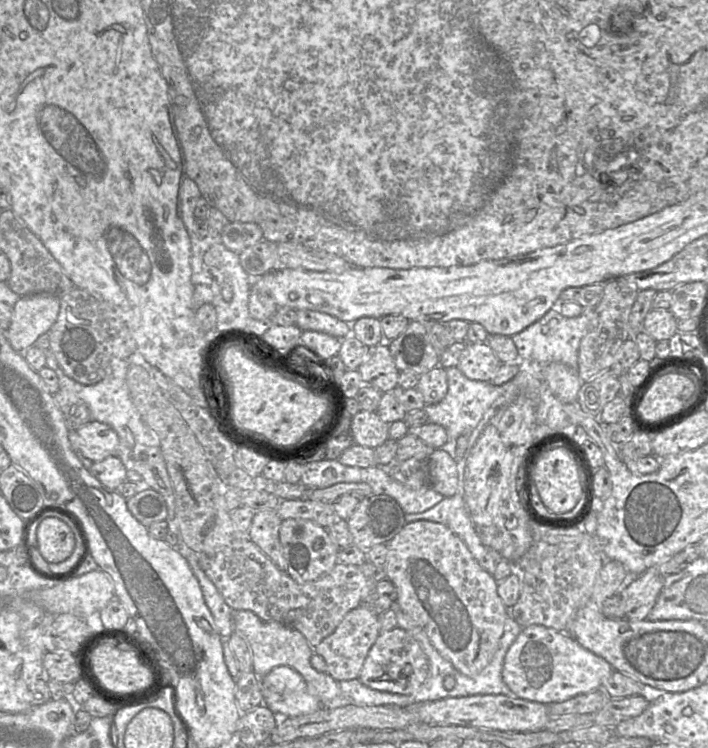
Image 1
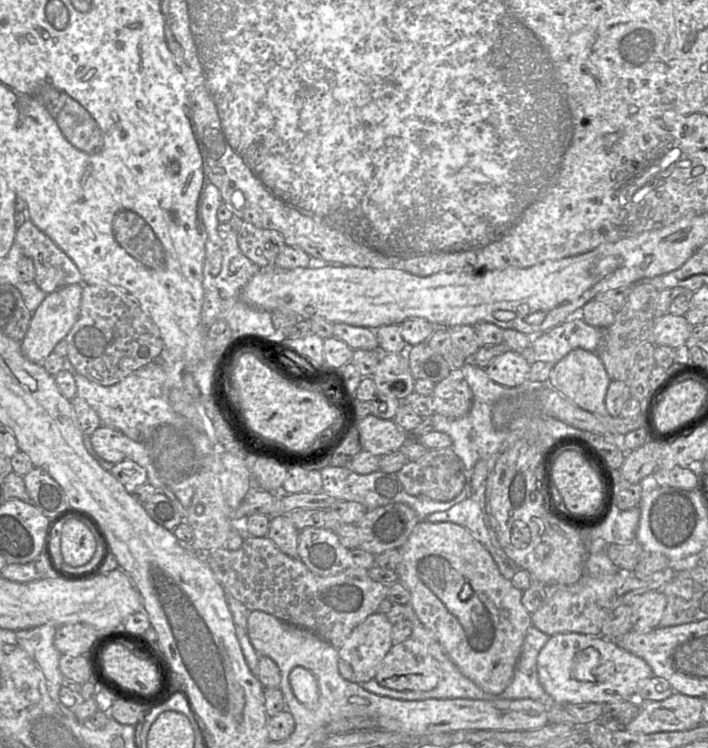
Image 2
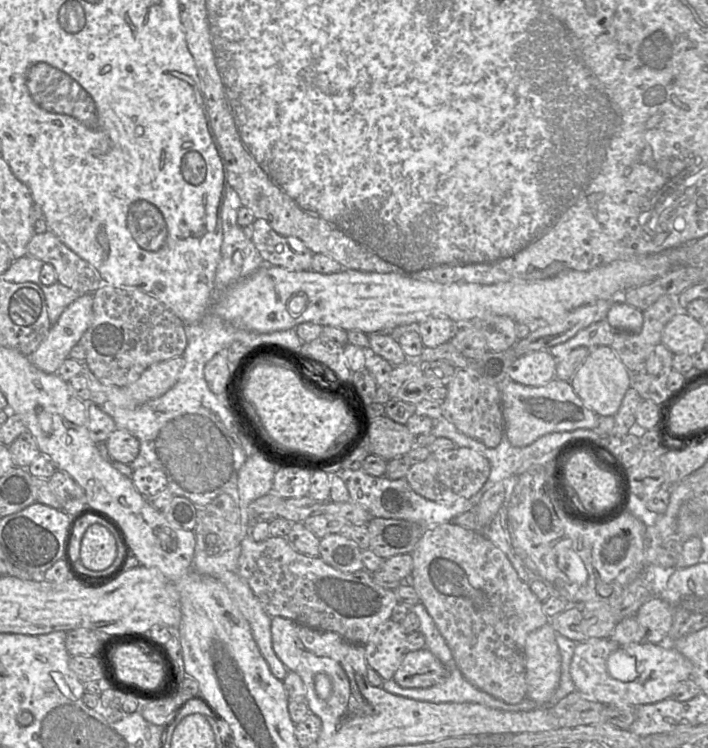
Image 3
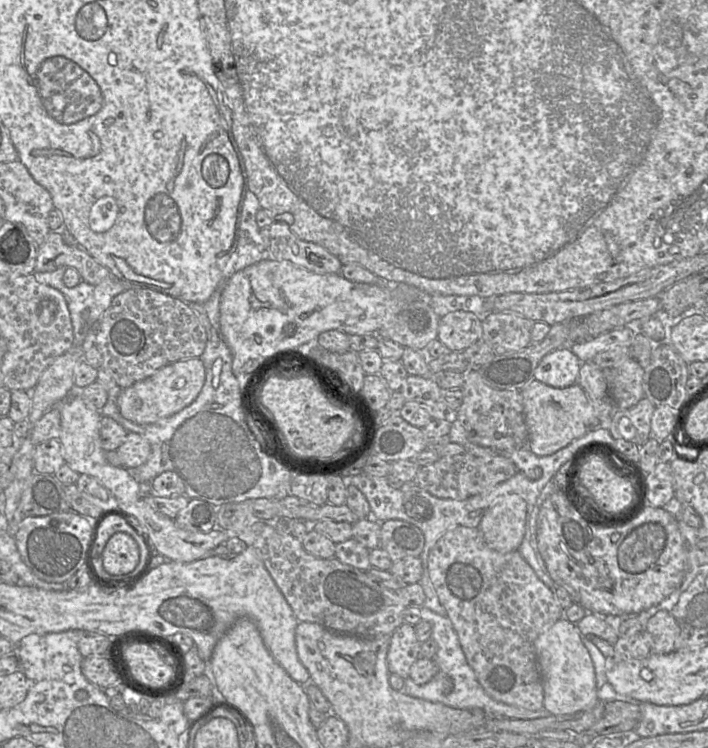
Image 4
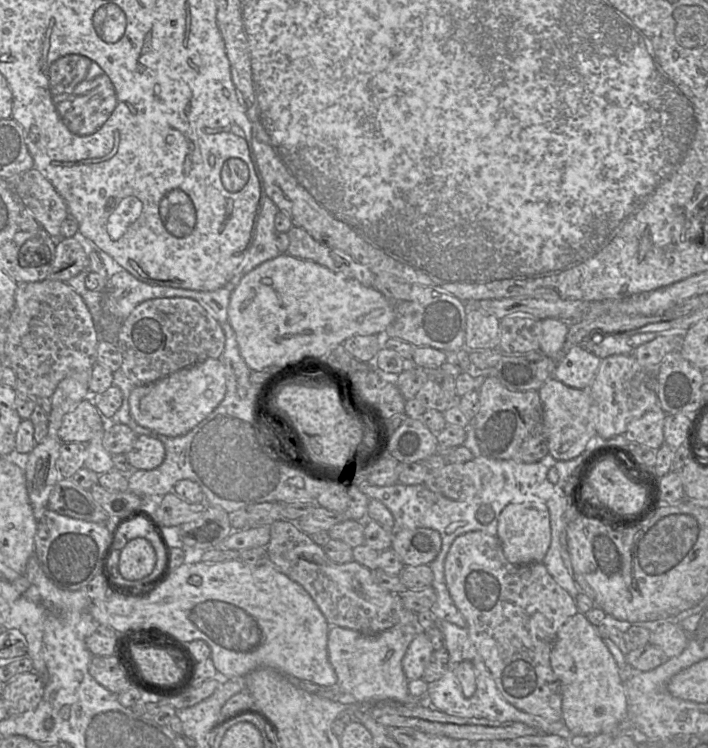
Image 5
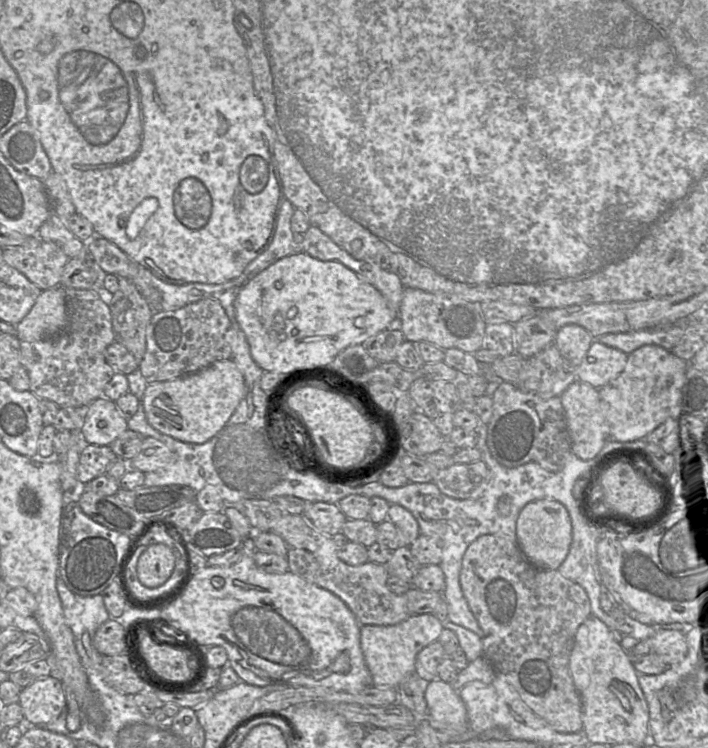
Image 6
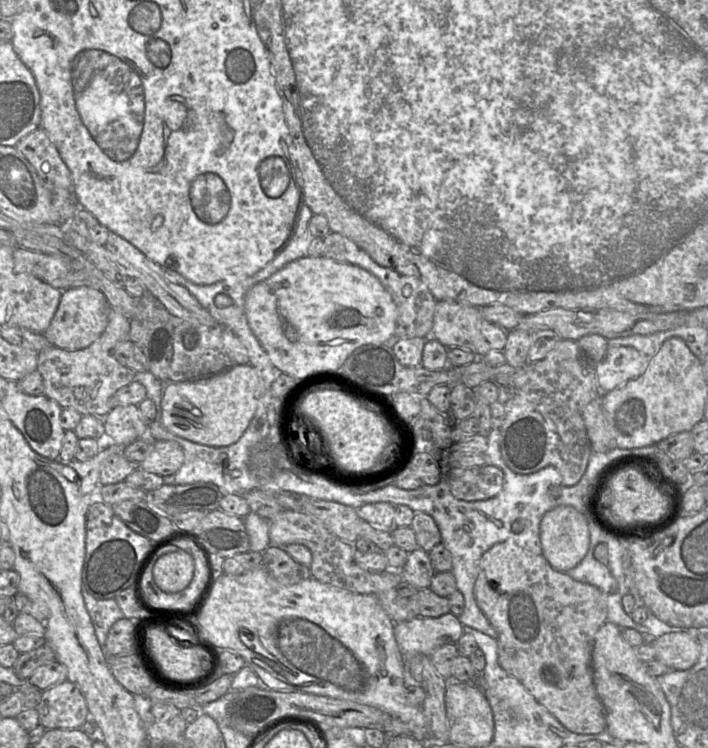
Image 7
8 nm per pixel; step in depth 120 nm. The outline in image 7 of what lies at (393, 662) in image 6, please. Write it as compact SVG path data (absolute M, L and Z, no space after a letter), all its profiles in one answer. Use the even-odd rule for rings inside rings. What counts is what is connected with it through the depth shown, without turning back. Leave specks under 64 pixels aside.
M448 613L436 618L413 617L397 622L394 635L406 660L417 654L430 655L447 643L456 644L465 634L458 616Z

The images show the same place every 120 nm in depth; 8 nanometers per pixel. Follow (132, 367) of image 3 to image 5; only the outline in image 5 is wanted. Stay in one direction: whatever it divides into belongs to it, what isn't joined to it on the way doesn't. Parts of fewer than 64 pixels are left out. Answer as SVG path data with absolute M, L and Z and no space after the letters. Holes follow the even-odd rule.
M182 297L155 298L138 304L122 324L118 345L123 355L120 371L135 387L162 379L206 359L219 359L225 347L220 324L197 301Z

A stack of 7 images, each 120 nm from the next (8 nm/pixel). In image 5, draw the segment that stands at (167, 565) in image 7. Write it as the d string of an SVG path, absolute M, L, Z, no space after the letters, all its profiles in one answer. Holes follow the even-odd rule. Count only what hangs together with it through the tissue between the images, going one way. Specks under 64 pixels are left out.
M145 539L130 540L120 551L118 572L124 580L143 583L153 578L141 581L148 577L156 564L156 552L151 543Z

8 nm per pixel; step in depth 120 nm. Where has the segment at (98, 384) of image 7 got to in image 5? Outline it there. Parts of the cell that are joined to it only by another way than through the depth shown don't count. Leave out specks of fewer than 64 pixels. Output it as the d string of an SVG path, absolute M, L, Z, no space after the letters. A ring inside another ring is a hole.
M46 279L39 282L18 283L15 291L15 305L11 312L7 315L6 326L1 328L4 328L6 334L5 343L7 366L9 366L15 372L16 385L14 389L21 395L31 396L34 398L50 399L58 384L68 375L69 372L91 370L95 363L100 364L96 359L97 346L100 342L100 338L97 333L92 315L82 297L66 282Z

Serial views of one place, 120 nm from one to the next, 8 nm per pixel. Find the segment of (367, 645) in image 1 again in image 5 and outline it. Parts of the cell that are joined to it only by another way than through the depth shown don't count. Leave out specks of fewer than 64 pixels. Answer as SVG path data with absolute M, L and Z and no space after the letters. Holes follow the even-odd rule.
M424 632L414 637L402 660L403 671L408 680L422 678L434 651L432 642Z

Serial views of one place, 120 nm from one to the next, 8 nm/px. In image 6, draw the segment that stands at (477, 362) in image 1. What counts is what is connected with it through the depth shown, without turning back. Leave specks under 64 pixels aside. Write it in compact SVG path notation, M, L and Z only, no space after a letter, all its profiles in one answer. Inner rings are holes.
M594 341L582 363L575 367L577 381L600 389L624 370L628 354Z

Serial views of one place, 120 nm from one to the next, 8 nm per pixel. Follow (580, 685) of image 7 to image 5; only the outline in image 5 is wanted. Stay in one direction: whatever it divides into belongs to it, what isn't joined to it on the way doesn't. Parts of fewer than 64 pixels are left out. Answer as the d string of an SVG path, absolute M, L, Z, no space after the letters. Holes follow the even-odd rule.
M481 531L467 532L455 539L445 559L444 573L451 598L467 622L466 629L468 630L469 637L477 653L481 656L486 667L490 671L504 699L516 708L527 713L541 716L550 721L560 721L562 718L562 690L560 681L552 670L550 655L558 630L571 616L578 613L575 598L554 580L543 563L526 565L515 565L511 563L504 554L499 538L496 535L489 535Z

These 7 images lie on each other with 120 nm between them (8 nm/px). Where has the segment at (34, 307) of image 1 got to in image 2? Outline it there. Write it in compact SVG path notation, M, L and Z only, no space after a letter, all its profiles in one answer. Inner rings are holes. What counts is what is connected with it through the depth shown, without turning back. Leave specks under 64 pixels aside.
M69 285L48 293L41 304L32 312L28 331L19 342L22 352L29 360L40 364L54 352L58 343L64 341L79 316L83 285Z

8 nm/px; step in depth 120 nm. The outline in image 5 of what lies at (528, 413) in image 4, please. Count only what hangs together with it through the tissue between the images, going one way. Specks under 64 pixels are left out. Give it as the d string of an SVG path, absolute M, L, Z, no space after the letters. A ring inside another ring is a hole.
M550 377L538 390L543 405L543 421L549 455L560 461L580 456L590 439L597 435L596 406L588 389L576 389Z

